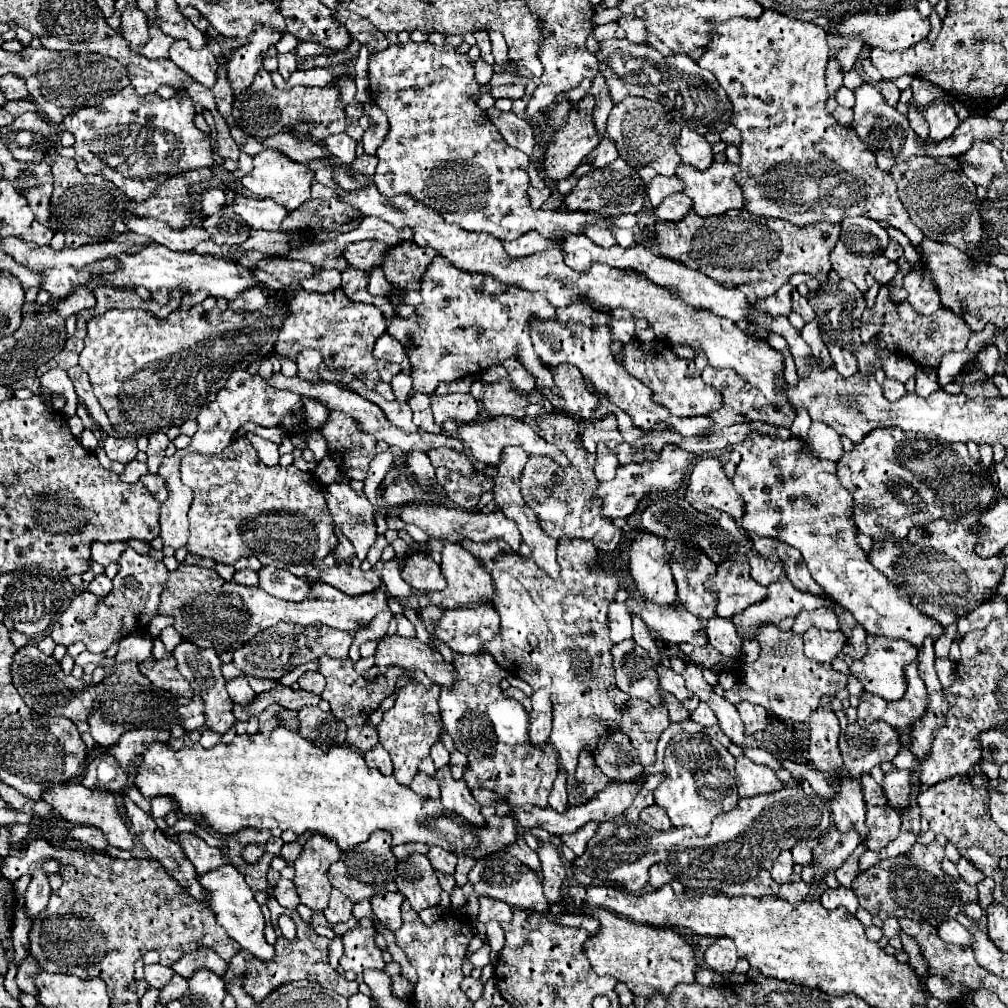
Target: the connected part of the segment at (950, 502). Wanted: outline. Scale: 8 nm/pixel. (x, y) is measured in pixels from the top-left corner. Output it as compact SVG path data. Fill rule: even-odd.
M894 427L870 431L860 443L854 445L854 449L845 452L837 463L837 476L842 485L854 495L856 527L872 539L880 539L886 533L906 537L912 527L924 527L942 517L950 519L956 511L974 509L978 503L988 505L992 501L992 495L996 495L996 479L992 479L990 469L982 465L978 467L968 457L968 449L964 443L946 443L938 437L918 437Z

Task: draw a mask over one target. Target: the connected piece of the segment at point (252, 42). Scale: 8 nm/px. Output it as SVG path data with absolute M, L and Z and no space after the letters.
M258 27L254 33L248 35L246 43L240 45L230 55L228 81L238 83L238 87L234 89L234 97L238 97L238 93L244 93L244 89L250 87L256 73L262 69L262 59L264 59L262 53L266 53L266 49L270 45L274 45L280 37L282 37L282 33L278 33L270 27Z

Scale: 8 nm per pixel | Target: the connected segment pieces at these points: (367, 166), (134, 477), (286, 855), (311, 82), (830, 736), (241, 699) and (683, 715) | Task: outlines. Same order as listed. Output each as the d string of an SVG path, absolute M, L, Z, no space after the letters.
M360 155L360 157L356 157L354 159L354 163L352 163L352 169L354 171L358 171L358 173L364 173L364 175L374 175L374 171L376 171L376 163L378 163L378 157L376 155Z
M134 459L134 461L126 463L126 469L124 469L124 473L120 475L120 479L126 481L126 483L136 483L136 481L138 481L142 475L146 475L146 473L148 473L146 465Z
M300 841L284 843L284 847L282 847L282 851L280 851L280 857L282 857L288 865L292 865L292 863L298 859L298 855L302 853L302 849L304 849L304 843L300 845Z
M316 67L311 70L295 70L293 72L293 77L290 78L287 83L283 79L282 82L281 75L275 71L270 73L275 87L279 89L291 89L297 85L310 86L310 87L324 87L326 85L331 85L336 80L336 77L328 72L325 68Z
M822 697L818 713L810 717L810 749L808 749L808 763L814 769L822 769L826 773L840 773L842 771L842 755L838 749L840 725L832 709L830 697Z
M244 675L242 677L234 677L234 679L228 679L226 681L226 691L228 691L228 695L230 695L230 699L234 703L250 703L254 699L254 695L256 695L250 689L250 685L248 685L248 681L246 681Z
M662 693L662 697L664 697L664 707L668 709L668 715L670 715L670 721L674 723L674 721L684 721L684 719L688 719L690 717L690 713L688 713L688 709L672 695L672 693Z

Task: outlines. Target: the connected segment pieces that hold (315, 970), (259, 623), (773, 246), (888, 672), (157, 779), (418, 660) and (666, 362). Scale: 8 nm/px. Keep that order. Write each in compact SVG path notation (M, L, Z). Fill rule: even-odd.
M296 919L296 927L298 927L298 939L294 941L286 941L282 937L282 933L278 931L278 923L272 921L276 933L278 933L278 939L276 939L276 957L274 961L260 961L248 951L241 949L232 957L230 961L230 979L236 975L236 977L242 977L244 975L244 989L254 997L254 1001L262 1001L270 991L274 991L278 985L282 983L290 983L290 981L298 981L298 979L310 979L310 981L318 981L322 987L328 987L328 989L334 989L336 993L344 995L344 997L352 997L358 993L358 983L348 983L344 977L338 975L336 969L332 969L328 965L328 943L330 939L326 937L320 937L314 933L314 929L306 923L302 923L300 919Z
M180 563L176 571L170 572L168 587L162 591L160 607L158 611L162 615L174 617L174 627L178 633L182 633L184 639L198 643L198 647L214 647L218 653L222 651L234 651L242 647L248 639L252 639L256 633L270 629L278 623L292 623L292 625L330 625L340 631L356 631L368 621L372 621L378 613L388 611L388 595L380 589L374 589L374 593L364 595L346 595L332 585L324 581L312 581L310 583L310 597L300 603L282 601L268 593L264 593L260 587L246 587L234 581L218 581L218 577L212 569L202 569L198 565L186 565ZM210 577L214 577L214 585L210 585ZM208 589L214 589L210 593ZM206 607L210 613L206 613Z
M732 209L718 217L698 217L696 213L688 213L678 221L678 225L658 219L654 227L664 257L702 271L710 279L728 287L740 283L752 285L760 299L772 297L792 277L792 273L810 274L818 281L826 282L832 270L828 253L840 235L836 223L820 221L798 227L790 221L752 215L746 209Z
M868 635L868 651L862 659L852 661L850 665L850 673L864 685L864 691L880 695L888 701L898 701L904 691L906 691L906 683L904 683L904 665L912 663L916 659L918 651L908 643L908 641L888 641L884 637L876 637L876 635Z
M282 727L274 729L268 737L262 733L236 735L232 743L218 743L212 749L204 749L200 743L194 743L192 747L174 751L170 745L154 743L142 755L136 771L136 787L146 799L156 795L172 795L182 813L204 817L206 825L218 835L230 835L242 827L278 827L282 831L290 829L296 835L316 831L332 837L342 851L368 841L374 831L386 829L392 833L392 845L418 841L424 845L440 845L456 855L482 859L488 853L506 849L516 841L518 835L516 821L510 815L494 817L498 821L490 819L486 825L474 827L454 813L444 813L438 799L416 795L408 785L400 785L394 775L384 775L378 769L370 769L362 753L350 747L332 747L322 751L320 747L314 747L312 741L306 741L300 733Z
M396 633L392 637L378 639L374 661L380 671L386 671L388 665L398 665L406 669L412 667L424 671L432 683L438 685L454 683L454 667L442 659L438 649L420 643L420 639L416 637L406 639Z
M632 341L624 347L626 357L624 357L624 367L636 377L640 379L646 387L650 387L654 391L654 399L662 405L666 405L670 409L672 415L676 417L708 417L714 409L722 407L722 397L720 393L706 385L700 377L700 371L696 369L694 361L690 359L680 359L676 357L666 345L662 345L660 341L654 343L642 343L642 341Z

